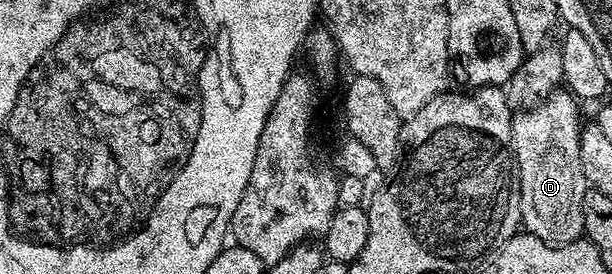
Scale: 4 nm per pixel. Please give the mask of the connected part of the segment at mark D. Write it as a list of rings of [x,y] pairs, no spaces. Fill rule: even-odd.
[[[554,91],[538,105],[524,108],[511,118],[511,147],[515,151],[519,191],[519,220],[526,232],[541,239],[546,245],[568,245],[584,236],[581,203],[589,186],[585,171],[581,171],[579,108],[581,105],[574,93]]]

